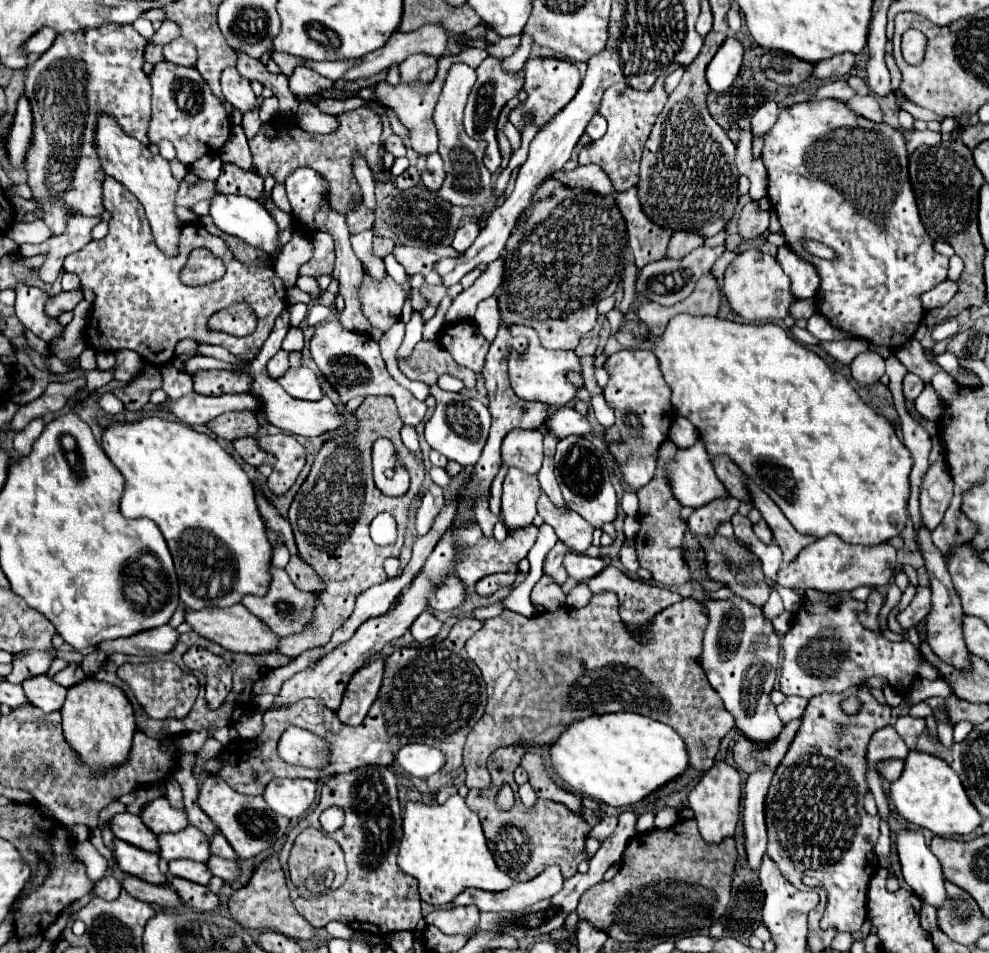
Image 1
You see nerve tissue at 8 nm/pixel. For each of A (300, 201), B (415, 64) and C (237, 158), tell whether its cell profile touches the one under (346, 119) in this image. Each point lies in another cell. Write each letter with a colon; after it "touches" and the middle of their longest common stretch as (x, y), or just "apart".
A: touches (304, 166)
B: apart
C: touches (251, 156)

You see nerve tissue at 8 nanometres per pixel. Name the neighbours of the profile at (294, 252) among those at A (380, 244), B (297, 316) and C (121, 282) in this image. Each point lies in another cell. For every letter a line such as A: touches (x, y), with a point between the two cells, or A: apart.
A: apart
B: apart
C: touches (279, 278)

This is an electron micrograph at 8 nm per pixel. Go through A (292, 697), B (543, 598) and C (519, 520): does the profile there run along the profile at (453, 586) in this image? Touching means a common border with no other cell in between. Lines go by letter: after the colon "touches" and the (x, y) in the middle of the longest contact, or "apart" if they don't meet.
A: touches (442, 578)
B: apart
C: apart

